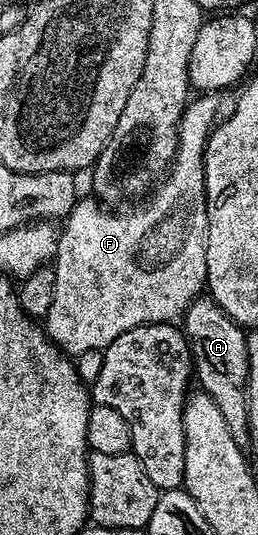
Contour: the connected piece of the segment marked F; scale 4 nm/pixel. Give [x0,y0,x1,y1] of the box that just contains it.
[44,94,218,357]

